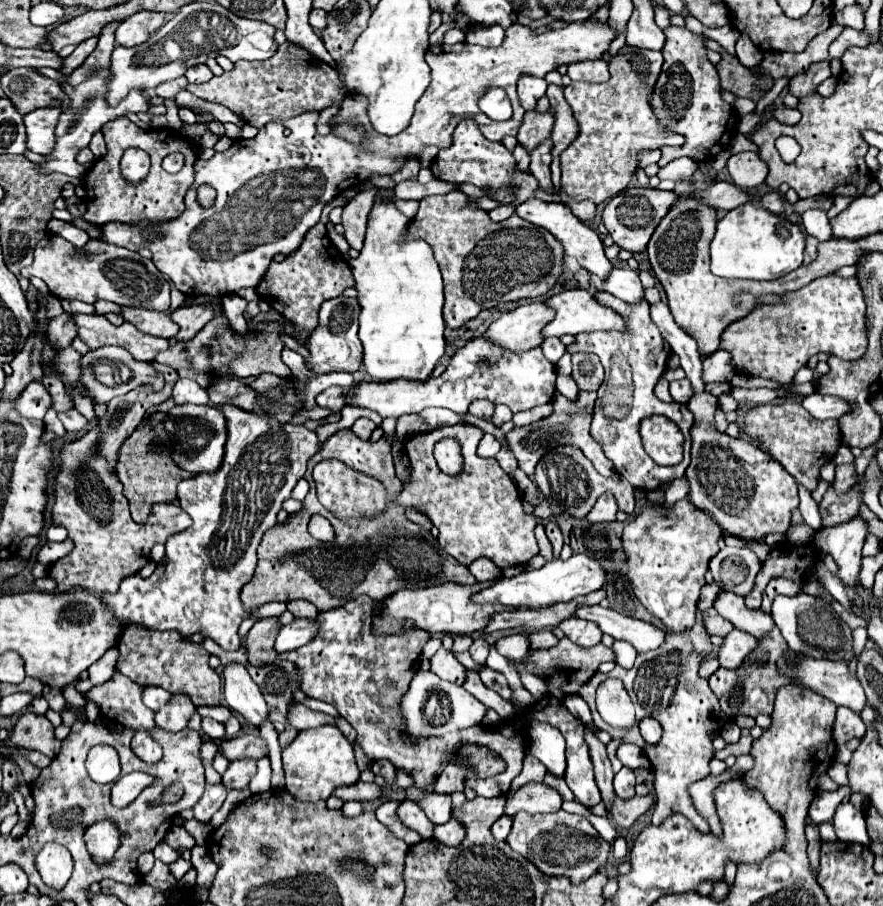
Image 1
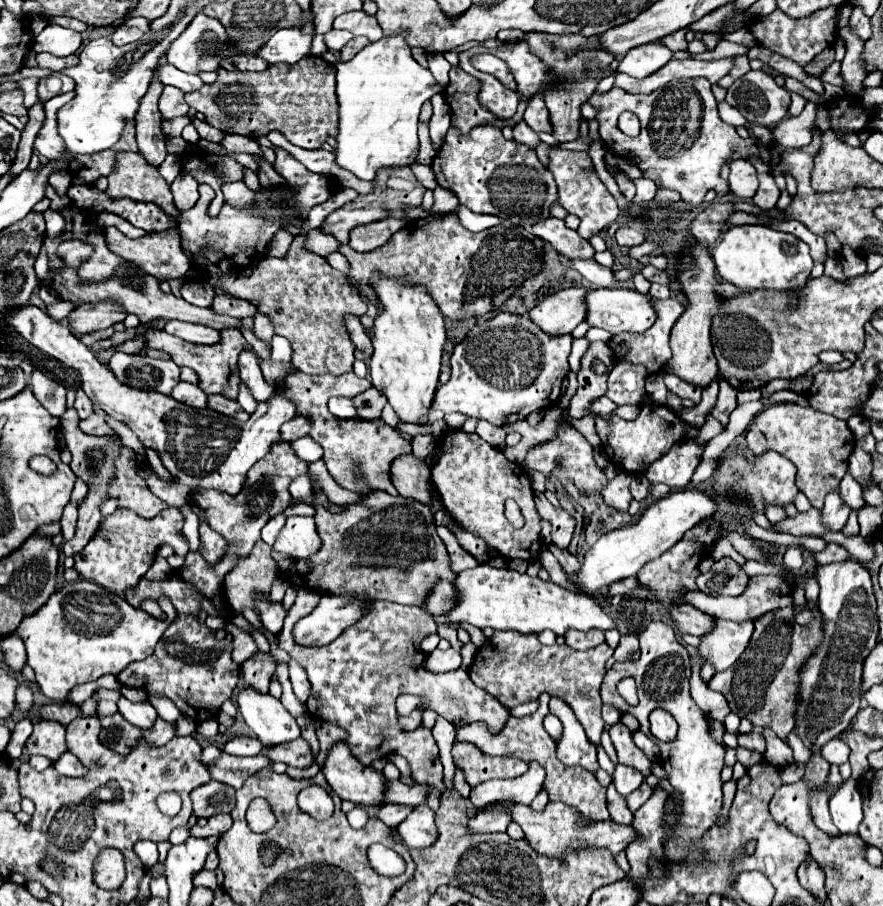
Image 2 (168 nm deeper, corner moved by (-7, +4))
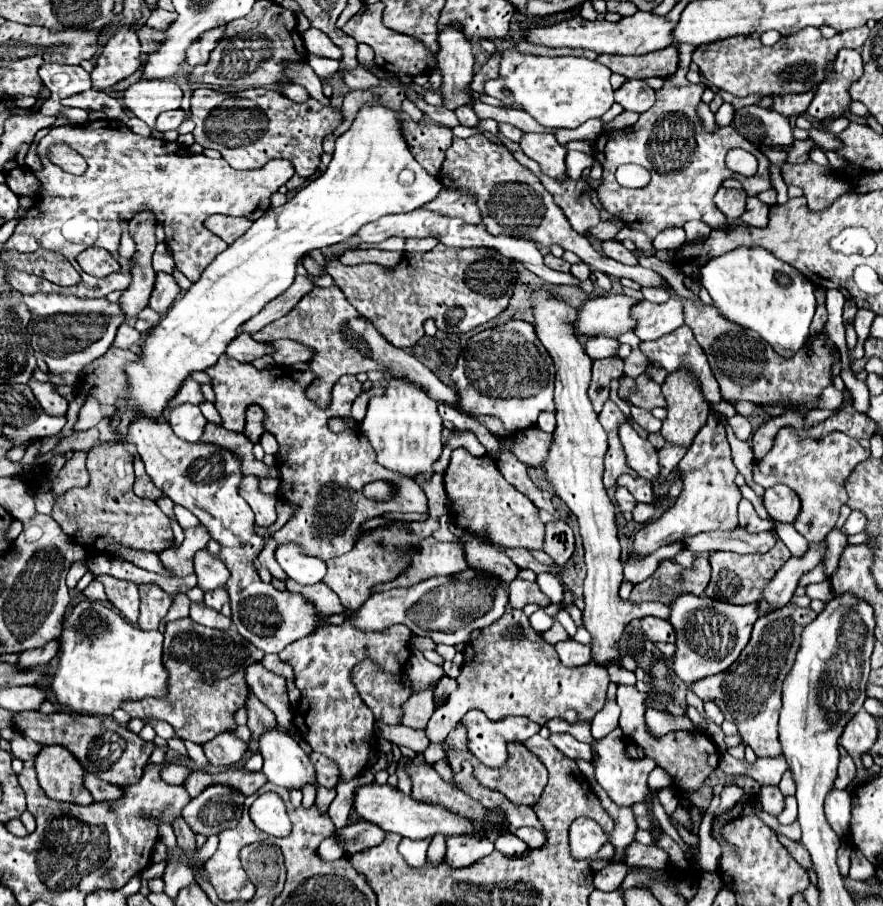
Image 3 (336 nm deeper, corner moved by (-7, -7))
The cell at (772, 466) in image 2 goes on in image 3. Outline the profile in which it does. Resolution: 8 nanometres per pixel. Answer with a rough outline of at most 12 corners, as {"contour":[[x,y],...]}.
{"contour":[[786,485],[766,489],[764,505],[778,523],[794,523],[798,495]]}

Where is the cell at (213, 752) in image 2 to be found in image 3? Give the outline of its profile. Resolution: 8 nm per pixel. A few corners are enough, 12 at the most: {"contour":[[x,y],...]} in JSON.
{"contour":[[164,765],[160,771],[162,781],[170,785],[182,785],[186,775],[186,767]]}

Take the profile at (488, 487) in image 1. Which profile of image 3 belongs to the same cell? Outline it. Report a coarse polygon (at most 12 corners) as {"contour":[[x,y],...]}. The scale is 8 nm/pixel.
{"contour":[[454,449],[452,517],[504,547],[542,549],[538,509],[490,455]]}

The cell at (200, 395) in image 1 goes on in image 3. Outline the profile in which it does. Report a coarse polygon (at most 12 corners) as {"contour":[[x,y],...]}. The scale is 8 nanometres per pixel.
{"contour":[[196,405],[174,407],[172,431],[190,443],[200,441],[204,415]]}

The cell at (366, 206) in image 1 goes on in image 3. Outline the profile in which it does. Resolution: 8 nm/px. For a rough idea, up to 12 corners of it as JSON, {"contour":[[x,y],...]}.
{"contour":[[358,249],[342,255],[344,265],[376,263],[392,269],[402,255],[382,249]]}

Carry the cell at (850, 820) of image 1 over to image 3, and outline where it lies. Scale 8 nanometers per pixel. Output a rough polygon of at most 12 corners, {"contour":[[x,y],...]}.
{"contour":[[832,789],[826,795],[830,827],[846,845],[850,827],[850,793]]}

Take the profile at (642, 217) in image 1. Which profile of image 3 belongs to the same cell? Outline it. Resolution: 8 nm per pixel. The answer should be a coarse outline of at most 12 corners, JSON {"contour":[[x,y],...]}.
{"contour":[[604,241],[606,257],[636,265],[636,257],[618,241]]}

